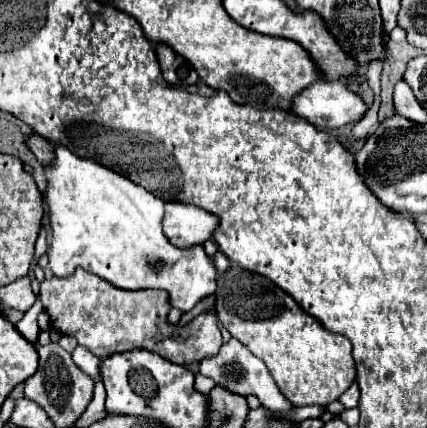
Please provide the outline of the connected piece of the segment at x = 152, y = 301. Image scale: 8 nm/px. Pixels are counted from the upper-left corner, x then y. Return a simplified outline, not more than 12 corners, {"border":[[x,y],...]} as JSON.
{"border":[[78,268],[40,284],[56,330],[100,360],[148,350],[218,354],[218,318],[170,324],[162,290],[122,290]]}

